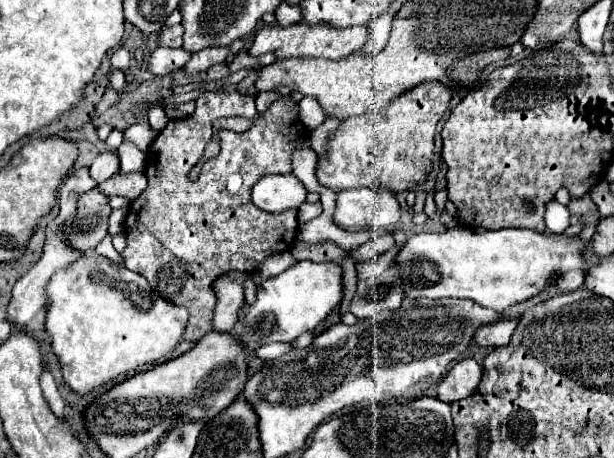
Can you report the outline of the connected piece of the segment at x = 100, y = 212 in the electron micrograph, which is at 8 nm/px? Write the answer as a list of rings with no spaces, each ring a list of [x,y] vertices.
[[[91,189],[79,197],[75,219],[71,219],[71,231],[67,231],[71,247],[79,247],[79,251],[87,253],[107,235],[107,221],[111,215],[107,201],[109,197],[99,193],[99,189]]]

